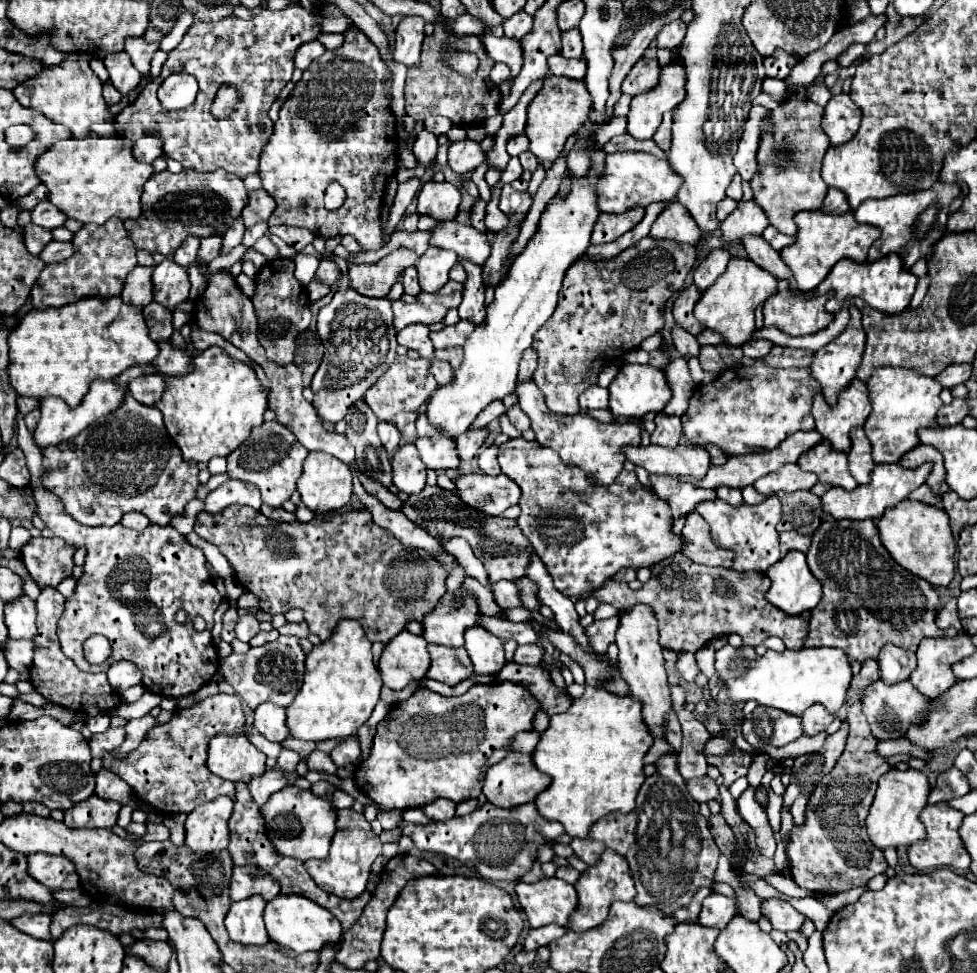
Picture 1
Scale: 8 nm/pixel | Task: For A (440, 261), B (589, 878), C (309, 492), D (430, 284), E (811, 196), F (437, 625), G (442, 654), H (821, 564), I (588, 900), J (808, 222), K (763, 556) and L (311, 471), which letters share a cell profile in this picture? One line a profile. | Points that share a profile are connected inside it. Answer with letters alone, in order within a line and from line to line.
A D
B I
C L
E
F
G
H
J
K

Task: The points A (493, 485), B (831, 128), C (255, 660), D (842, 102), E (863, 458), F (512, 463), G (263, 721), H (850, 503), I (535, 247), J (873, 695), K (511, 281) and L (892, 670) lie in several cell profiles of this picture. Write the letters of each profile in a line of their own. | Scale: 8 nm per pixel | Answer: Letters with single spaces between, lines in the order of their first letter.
A
B D
C
E
F
G
H
I K
J
L

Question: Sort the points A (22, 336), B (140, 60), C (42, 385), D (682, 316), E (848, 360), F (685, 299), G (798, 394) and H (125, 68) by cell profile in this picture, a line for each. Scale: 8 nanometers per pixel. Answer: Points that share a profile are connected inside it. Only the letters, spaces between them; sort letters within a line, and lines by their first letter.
A C
B
D F
E
G
H

